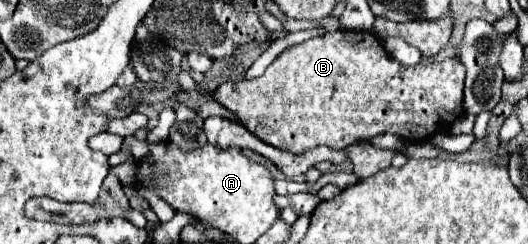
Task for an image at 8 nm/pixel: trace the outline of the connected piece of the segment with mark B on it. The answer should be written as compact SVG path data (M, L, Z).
M338 30L286 48L256 80L220 84L214 92L214 100L232 110L240 122L266 144L292 154L302 154L316 146L342 150L354 142L372 140L384 132L392 132L414 142L428 140L432 134L448 128L452 120L464 114L464 76L464 66L454 58L446 58L440 64L416 64L406 68L384 50L382 42L374 34Z

